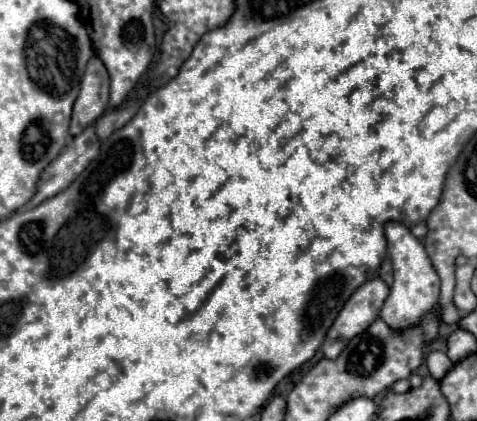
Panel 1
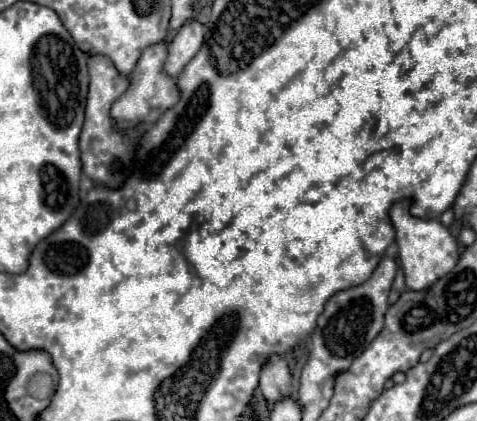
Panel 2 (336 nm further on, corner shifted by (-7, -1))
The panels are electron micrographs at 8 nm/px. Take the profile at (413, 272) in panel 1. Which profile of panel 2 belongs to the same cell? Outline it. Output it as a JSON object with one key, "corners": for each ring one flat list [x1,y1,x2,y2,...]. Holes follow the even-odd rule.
{"corners":[[399,200,391,208,391,220,397,232,397,246,399,246,399,260,405,272,405,282,409,290,425,290,437,278,451,272,459,260,459,244,457,238,451,234,447,226,439,220,421,220,411,216,409,212,411,200]]}

